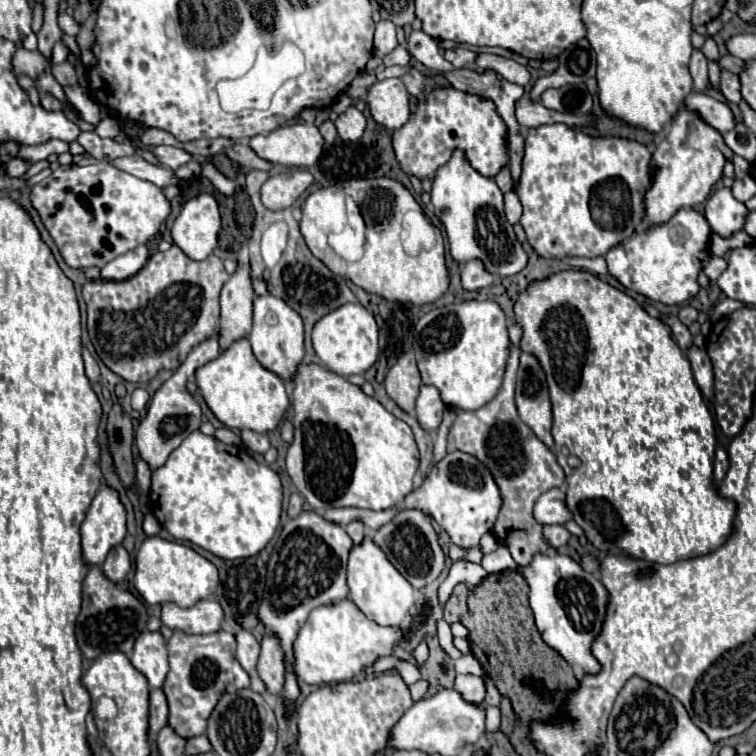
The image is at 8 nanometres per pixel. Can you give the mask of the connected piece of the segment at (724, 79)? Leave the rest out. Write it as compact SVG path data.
M722 70L722 76L720 76L720 88L722 88L722 94L726 96L726 100L738 104L742 100L740 96L740 78L738 74L732 74L732 72L726 72Z

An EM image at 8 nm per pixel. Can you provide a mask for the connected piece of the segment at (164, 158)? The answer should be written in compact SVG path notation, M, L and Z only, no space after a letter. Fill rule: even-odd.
M154 146L150 150L162 166L168 166L172 170L176 170L176 168L180 168L192 160L192 154L188 154L182 148L176 148L176 146Z

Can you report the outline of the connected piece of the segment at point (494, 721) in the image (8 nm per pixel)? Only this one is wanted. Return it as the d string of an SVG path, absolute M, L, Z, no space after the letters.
M488 706L486 708L486 730L488 732L496 732L500 730L501 725L501 711L497 706Z

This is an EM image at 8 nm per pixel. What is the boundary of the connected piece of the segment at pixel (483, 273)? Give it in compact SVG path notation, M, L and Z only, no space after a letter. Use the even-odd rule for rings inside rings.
M468 260L462 270L462 286L466 290L480 290L480 288L486 288L492 284L494 276L486 270L484 262L482 260Z

